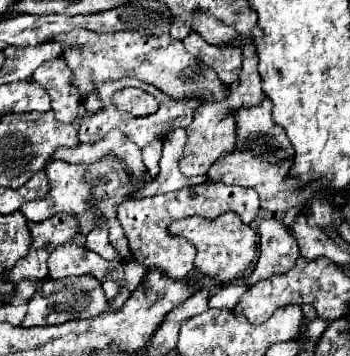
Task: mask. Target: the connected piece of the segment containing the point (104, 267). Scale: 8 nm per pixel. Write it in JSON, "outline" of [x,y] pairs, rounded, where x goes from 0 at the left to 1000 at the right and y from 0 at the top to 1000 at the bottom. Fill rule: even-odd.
{"outline":[[[183,685],[149,708],[137,725],[143,781],[171,787],[189,775],[234,775],[257,770],[274,787],[331,787],[343,803],[354,798],[354,747],[349,736],[309,736],[291,719],[234,697],[223,685]]]}

